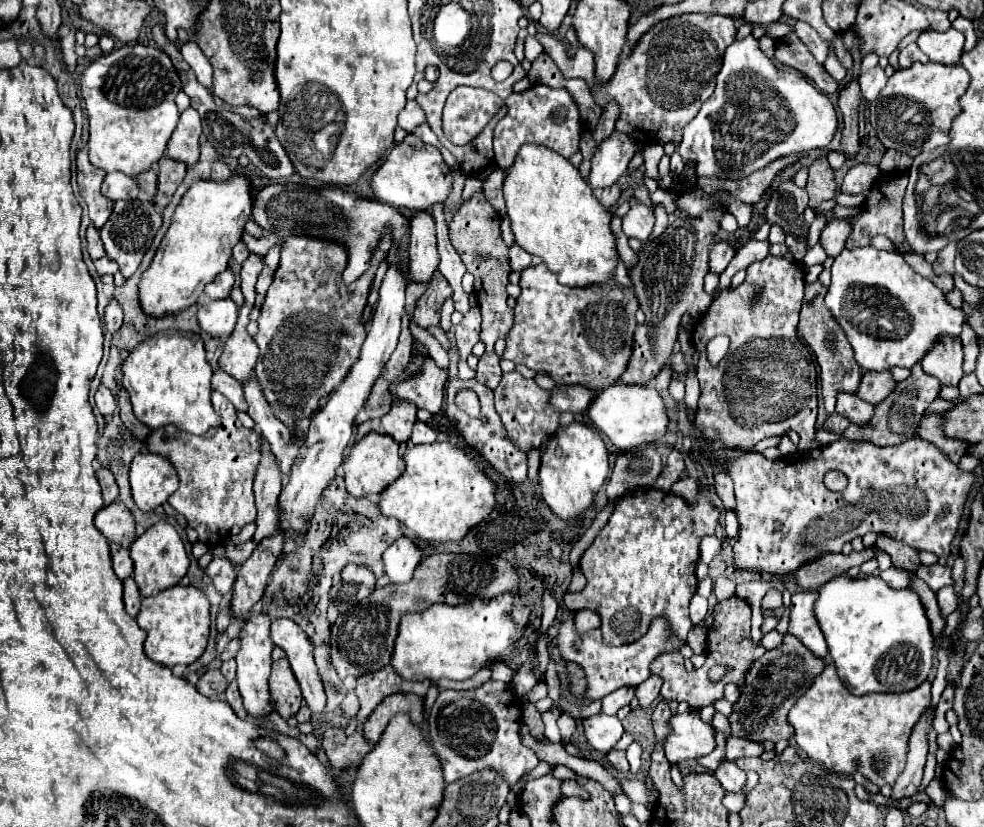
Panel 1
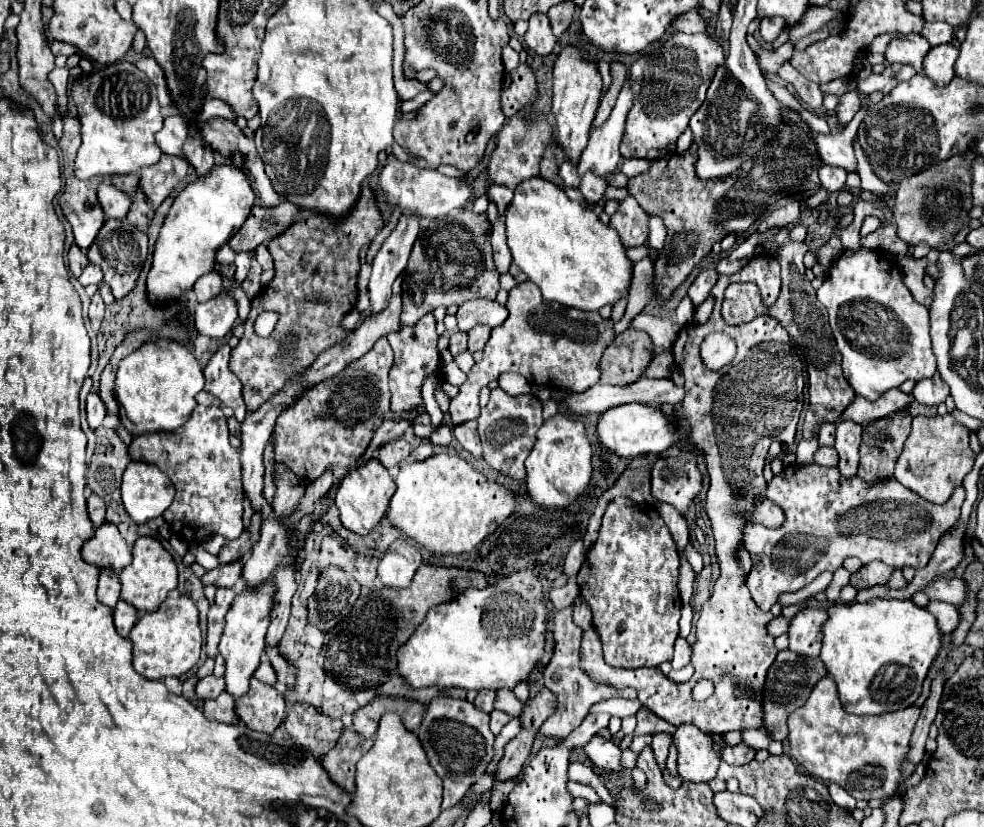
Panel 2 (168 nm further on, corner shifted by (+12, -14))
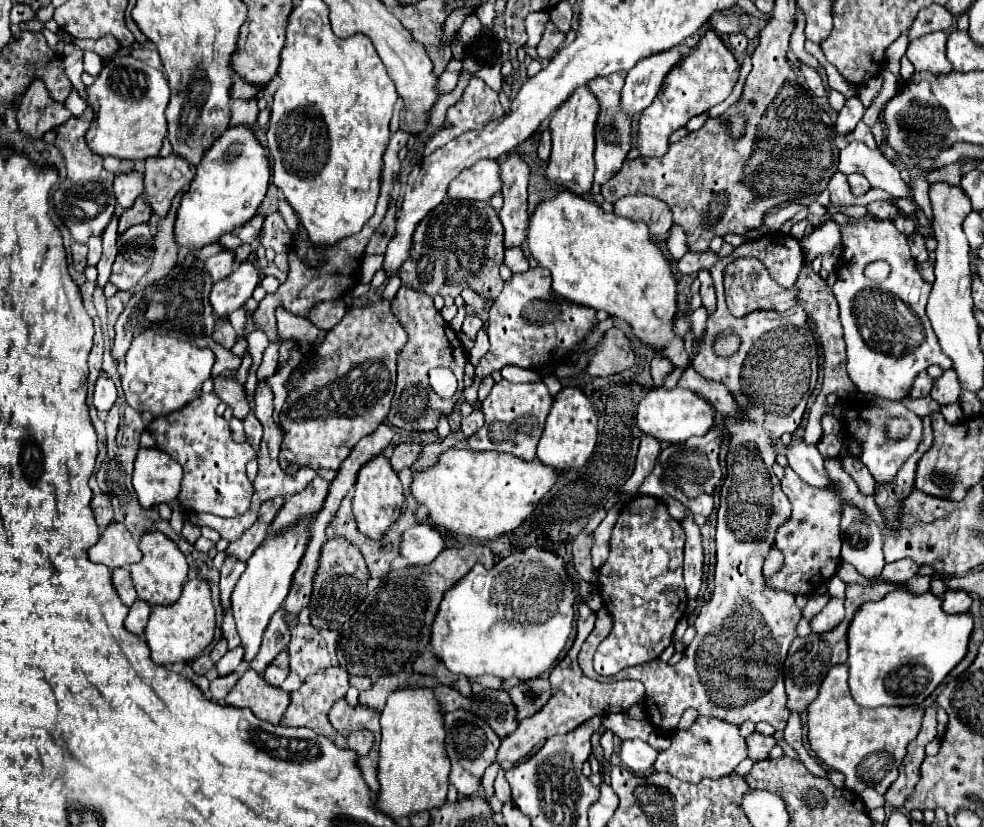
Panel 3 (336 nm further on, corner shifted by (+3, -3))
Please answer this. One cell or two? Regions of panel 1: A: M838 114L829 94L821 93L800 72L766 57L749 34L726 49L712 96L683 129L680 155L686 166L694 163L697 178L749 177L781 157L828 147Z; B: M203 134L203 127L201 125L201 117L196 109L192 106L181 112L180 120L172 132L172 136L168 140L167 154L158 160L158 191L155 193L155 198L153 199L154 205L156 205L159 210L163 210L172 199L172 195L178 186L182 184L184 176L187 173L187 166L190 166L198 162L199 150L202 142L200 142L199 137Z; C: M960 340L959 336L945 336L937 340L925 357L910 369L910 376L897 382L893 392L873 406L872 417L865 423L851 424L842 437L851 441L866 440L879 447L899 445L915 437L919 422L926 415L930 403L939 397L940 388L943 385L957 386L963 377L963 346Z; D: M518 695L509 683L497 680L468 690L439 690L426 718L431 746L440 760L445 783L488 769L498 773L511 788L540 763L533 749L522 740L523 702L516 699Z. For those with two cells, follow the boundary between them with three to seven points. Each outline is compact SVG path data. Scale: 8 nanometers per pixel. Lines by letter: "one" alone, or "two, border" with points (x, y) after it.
A: one
B: two, border (166, 156), (180, 160), (186, 166)
C: two, border (919, 361), (922, 369), (936, 377), (942, 385)
D: one

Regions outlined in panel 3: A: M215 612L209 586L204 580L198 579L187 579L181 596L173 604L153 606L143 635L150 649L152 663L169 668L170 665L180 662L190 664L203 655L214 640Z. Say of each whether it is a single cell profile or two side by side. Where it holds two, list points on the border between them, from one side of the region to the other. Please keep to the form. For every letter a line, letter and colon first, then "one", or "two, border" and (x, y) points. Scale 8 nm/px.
A: one

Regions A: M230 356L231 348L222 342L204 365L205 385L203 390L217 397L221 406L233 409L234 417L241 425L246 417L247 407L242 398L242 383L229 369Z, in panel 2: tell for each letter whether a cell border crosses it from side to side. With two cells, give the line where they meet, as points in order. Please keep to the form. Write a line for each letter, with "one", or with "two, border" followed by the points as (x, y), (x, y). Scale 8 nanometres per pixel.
A: one

